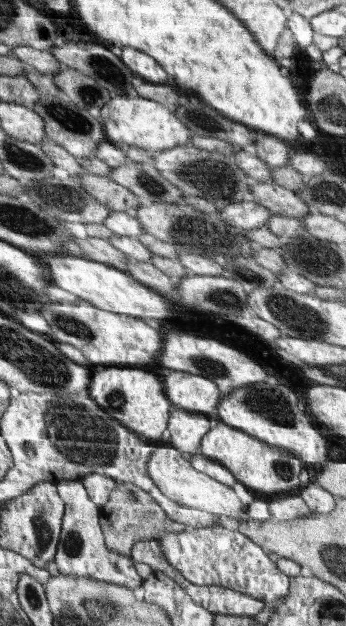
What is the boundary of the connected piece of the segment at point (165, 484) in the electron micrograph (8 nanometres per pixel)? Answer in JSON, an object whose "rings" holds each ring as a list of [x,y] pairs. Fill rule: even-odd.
{"rings":[[[166,439],[163,440],[161,446],[155,446],[151,460],[148,461],[148,472],[160,491],[172,498],[173,501],[177,501],[181,506],[219,516],[224,515],[234,518],[236,521],[245,514],[247,506],[243,505],[243,501],[239,499],[235,489],[224,485],[213,477],[209,477],[206,473],[193,469],[193,465],[187,459],[183,459],[183,452],[167,443]]]}

